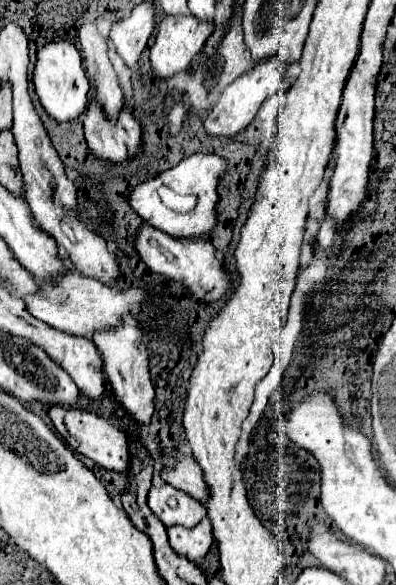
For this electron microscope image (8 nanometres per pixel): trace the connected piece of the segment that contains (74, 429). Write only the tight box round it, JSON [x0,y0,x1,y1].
[47,406,129,472]

